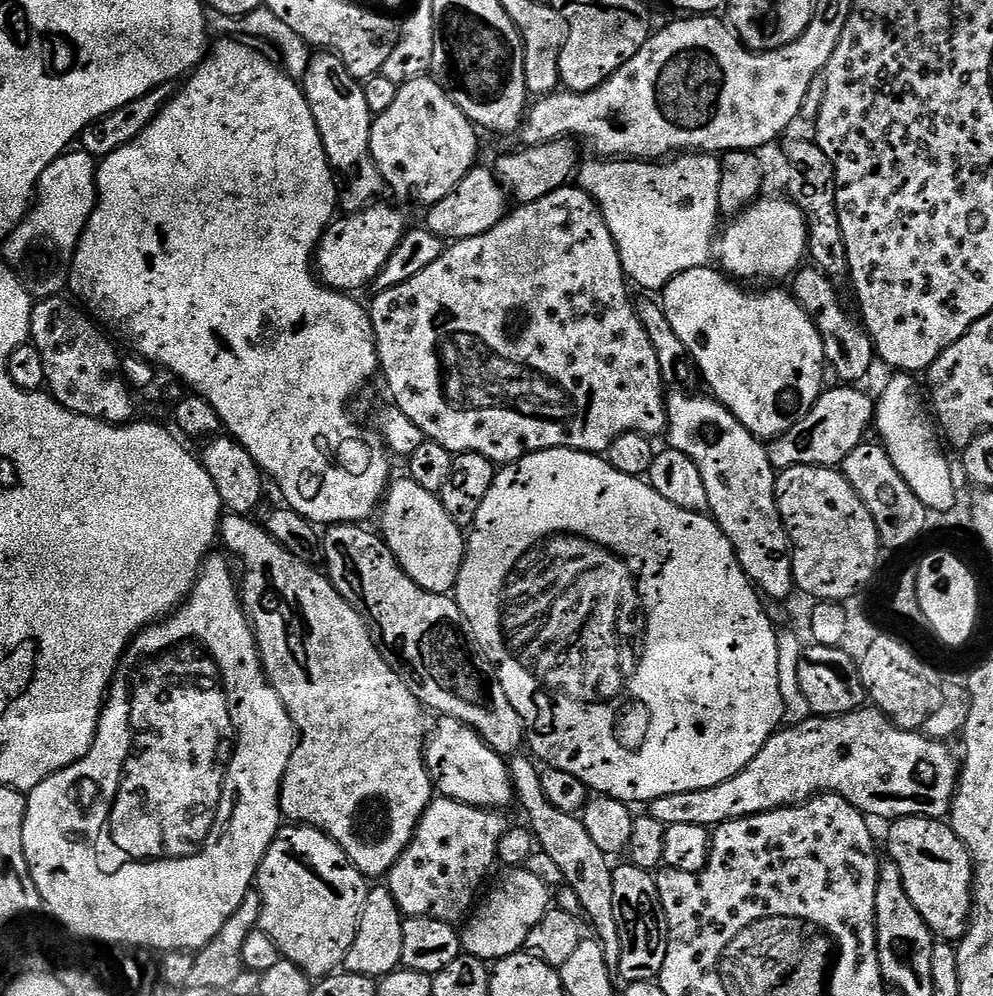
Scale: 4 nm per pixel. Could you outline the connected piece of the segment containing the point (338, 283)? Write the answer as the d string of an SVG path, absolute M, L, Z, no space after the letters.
M377 202L364 212L353 212L337 219L320 239L320 247L314 257L318 276L329 288L345 294L356 294L359 288L371 285L378 274L390 262L390 254L404 237L404 216L385 202Z

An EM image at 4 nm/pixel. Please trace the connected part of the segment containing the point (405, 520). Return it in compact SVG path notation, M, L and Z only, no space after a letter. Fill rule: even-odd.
M411 478L397 479L389 487L378 512L379 535L388 543L404 573L428 592L448 594L456 587L466 555L466 536L450 518L437 493L422 490ZM397 483L397 484L396 484Z

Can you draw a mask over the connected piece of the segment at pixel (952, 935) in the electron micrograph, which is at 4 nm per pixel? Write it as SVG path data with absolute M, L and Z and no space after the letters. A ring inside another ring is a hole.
M905 816L903 818L896 818L891 821L892 829L888 832L888 852L890 855L891 863L898 866L898 870L902 874L904 879L904 885L908 891L908 897L910 902L914 902L914 906L918 906L918 914L922 914L922 918L928 923L928 928L937 937L943 938L948 942L956 942L963 937L969 923L970 923L970 909L974 903L974 865L972 857L968 854L968 847L956 837L955 832L952 831L951 827L943 819L929 820L927 816Z

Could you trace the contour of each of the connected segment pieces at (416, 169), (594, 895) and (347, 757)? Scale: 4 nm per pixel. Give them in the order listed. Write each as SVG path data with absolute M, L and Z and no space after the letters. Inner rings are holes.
M426 75L416 80L405 80L399 85L394 104L372 122L372 157L384 176L387 191L392 191L400 200L413 200L423 206L438 203L460 185L465 174L471 172L477 163L476 151L480 148L476 141L477 125L452 101L447 91L444 93L445 85L432 79L431 75Z
M513 755L508 765L517 803L520 802L524 808L530 820L529 827L536 836L541 851L557 863L558 868L562 870L565 885L572 887L578 894L583 913L592 918L597 932L595 935L604 947L607 968L613 975L617 975L620 970L621 938L614 914L613 867L609 857L592 841L577 815L564 812L549 802L545 791L542 790L541 771L529 755Z
M228 514L221 519L219 539L244 563L244 580L242 576L242 603L254 625L256 642L260 646L260 659L264 665L264 672L274 686L278 698L286 706L286 710L292 716L296 724L298 739L296 749L288 763L288 769L284 775L284 781L280 783L280 811L289 821L297 825L308 825L322 829L325 834L332 837L338 846L350 858L350 862L366 878L372 876L387 877L388 871L398 862L400 855L406 850L406 846L412 841L412 835L416 833L416 823L422 818L422 814L428 809L434 799L434 785L432 776L428 773L428 764L424 760L426 751L426 732L424 736L424 715L426 709L420 700L408 689L408 683L400 677L400 673L390 663L387 655L382 651L381 645L374 639L374 632L366 623L365 617L357 612L340 592L333 586L323 571L317 570L313 565L307 564L302 558L298 558L286 546L282 546L268 533L263 523L255 524L255 519L246 516Z

